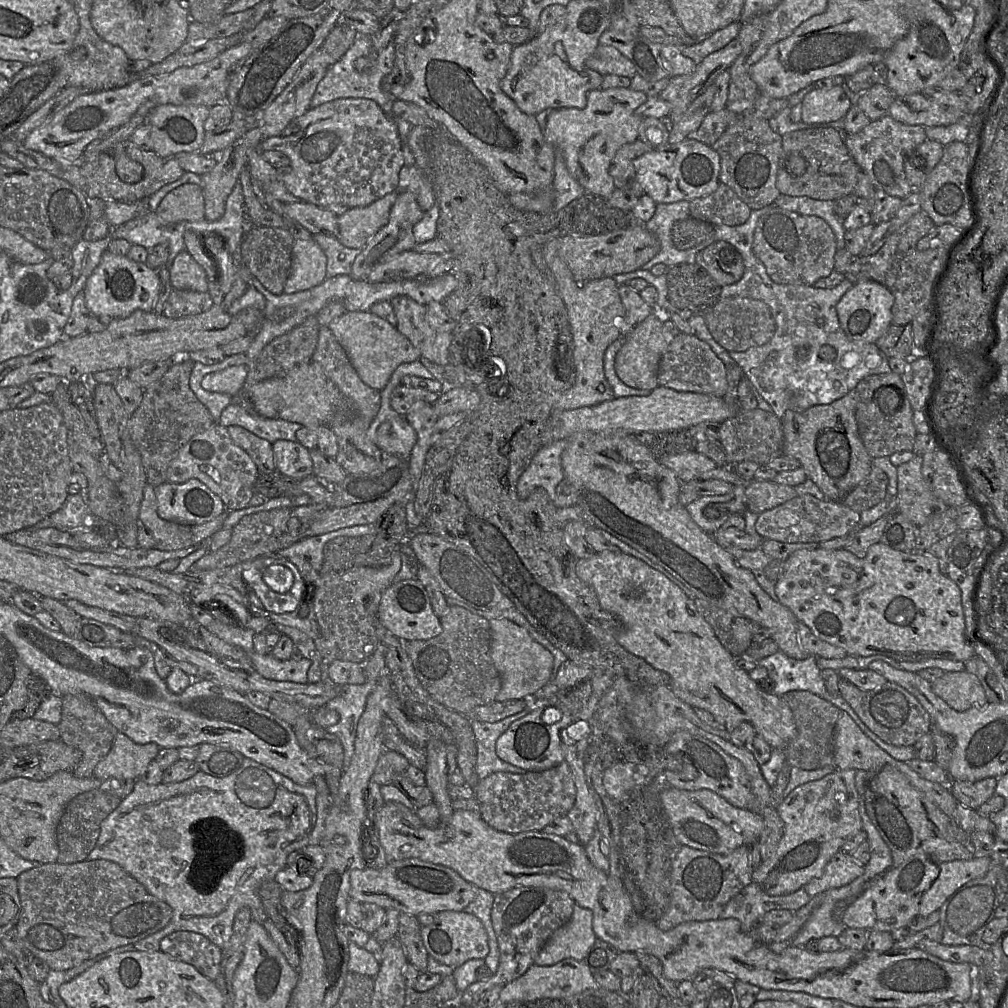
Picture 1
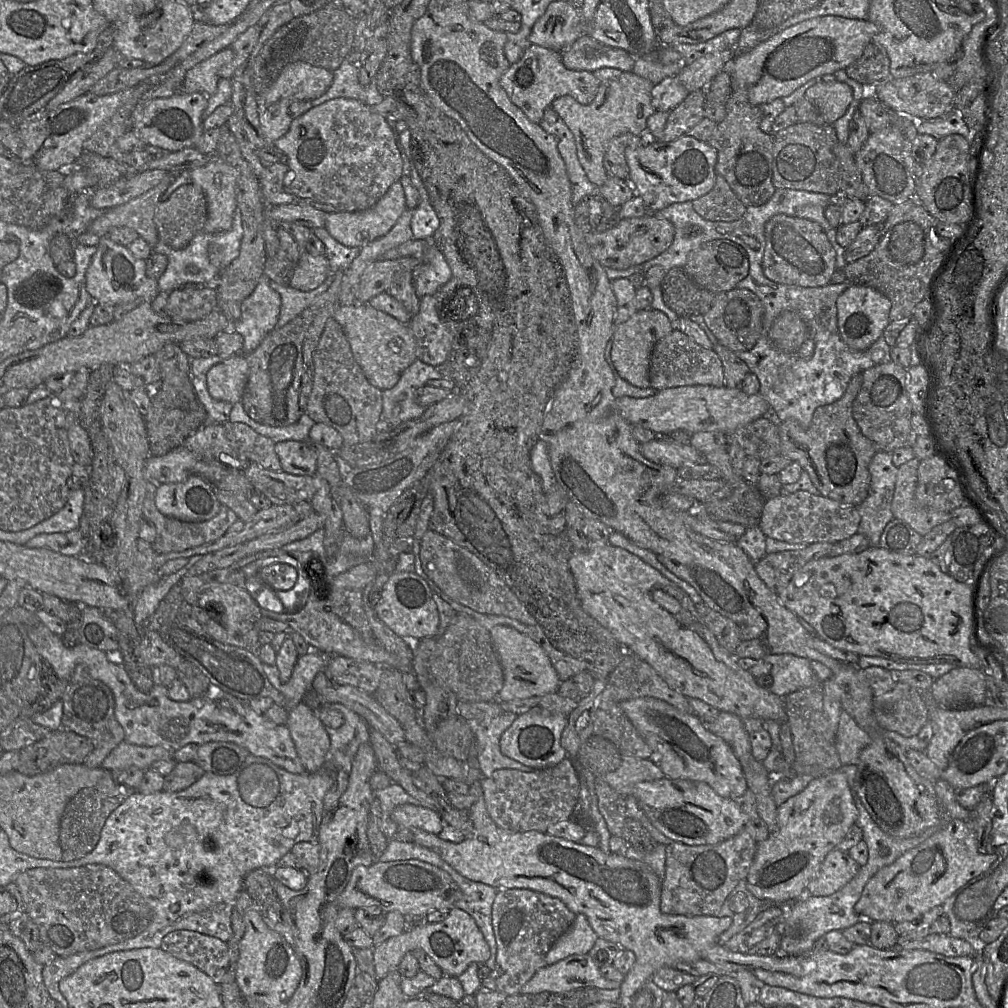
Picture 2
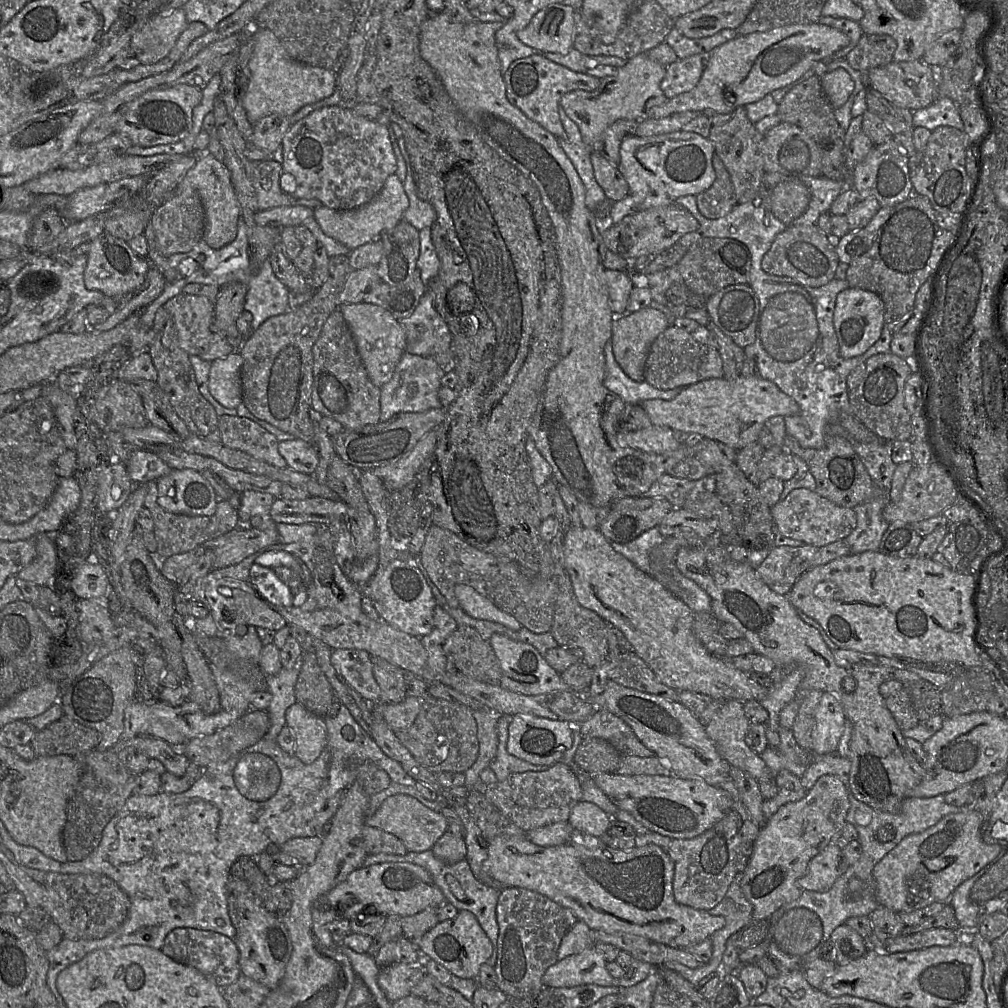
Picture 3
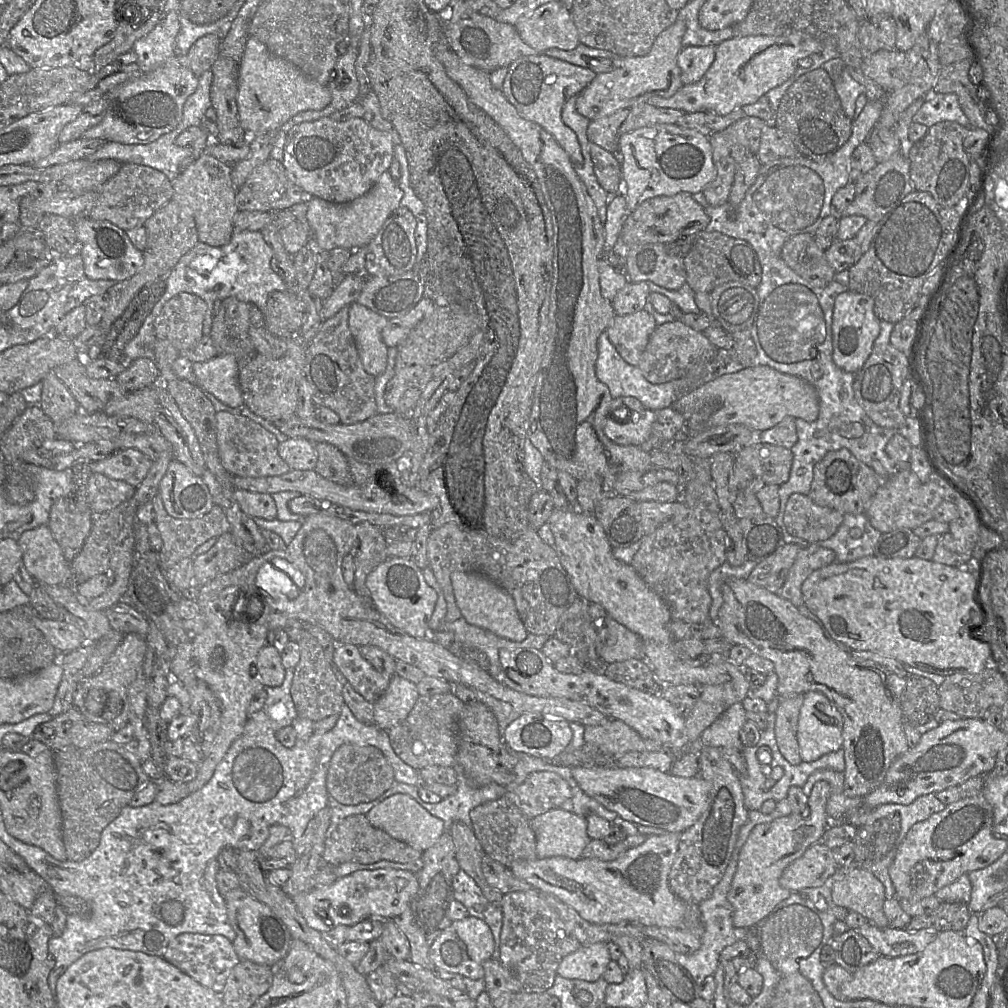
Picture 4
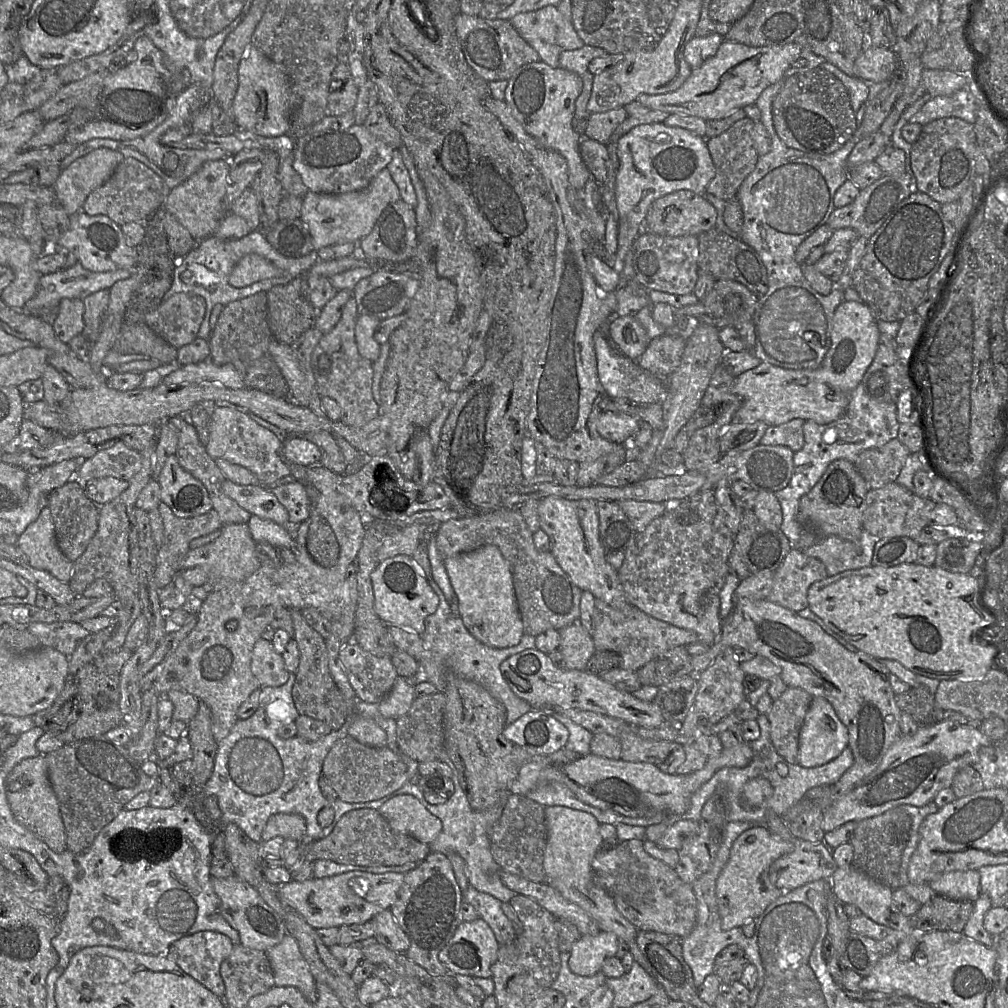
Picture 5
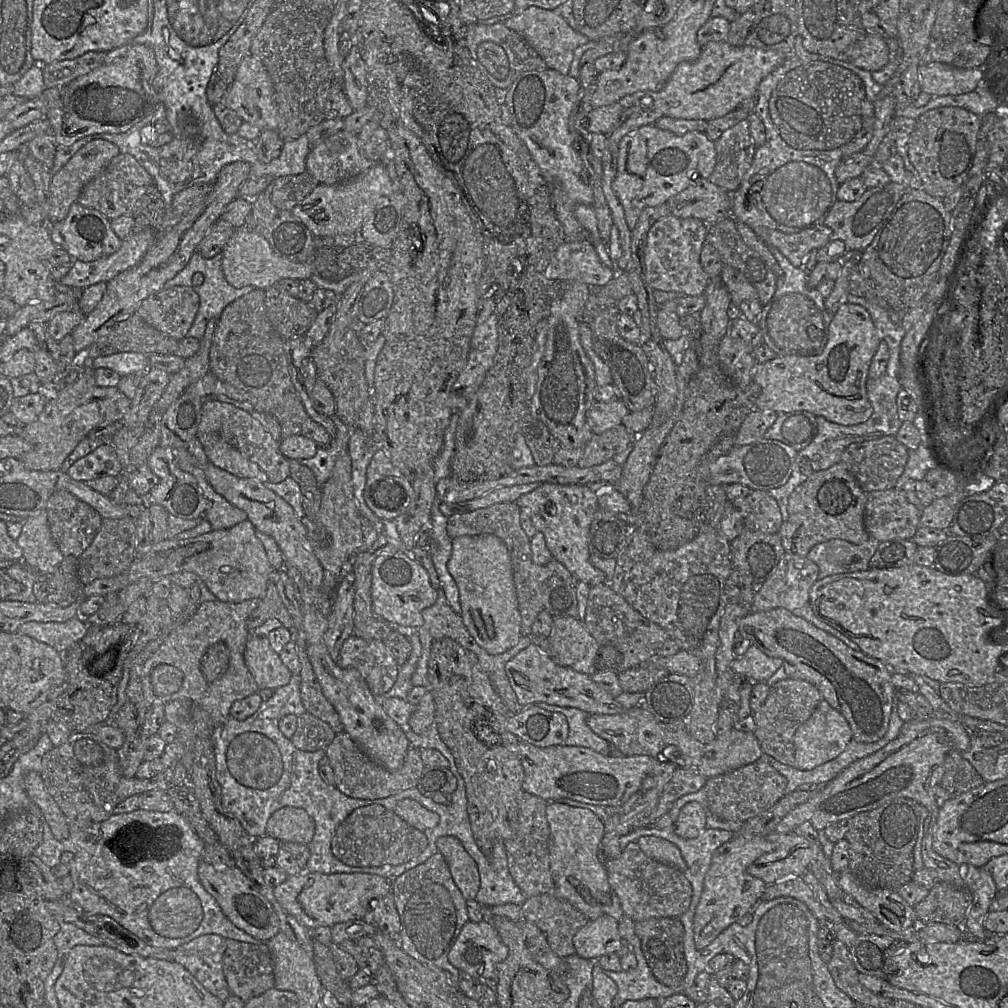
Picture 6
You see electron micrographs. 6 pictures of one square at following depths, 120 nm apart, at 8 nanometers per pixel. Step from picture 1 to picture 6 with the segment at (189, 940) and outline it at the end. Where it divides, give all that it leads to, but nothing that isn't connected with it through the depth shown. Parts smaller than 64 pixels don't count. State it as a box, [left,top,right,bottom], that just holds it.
[173,934,231,1002]

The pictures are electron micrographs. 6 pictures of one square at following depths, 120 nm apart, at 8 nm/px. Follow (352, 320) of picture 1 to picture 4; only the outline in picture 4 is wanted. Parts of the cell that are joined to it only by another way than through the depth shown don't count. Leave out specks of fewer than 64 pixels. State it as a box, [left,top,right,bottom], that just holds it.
[348,302,389,377]

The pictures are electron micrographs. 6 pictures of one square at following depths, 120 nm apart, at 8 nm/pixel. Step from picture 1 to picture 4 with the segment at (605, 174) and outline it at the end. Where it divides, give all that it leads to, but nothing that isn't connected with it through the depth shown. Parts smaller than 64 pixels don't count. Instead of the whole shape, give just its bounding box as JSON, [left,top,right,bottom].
[575,19,685,120]

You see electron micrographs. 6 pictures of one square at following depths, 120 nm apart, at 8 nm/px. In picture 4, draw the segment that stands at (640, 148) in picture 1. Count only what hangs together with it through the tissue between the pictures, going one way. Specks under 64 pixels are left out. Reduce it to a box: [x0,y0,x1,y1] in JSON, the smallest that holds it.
[587,109,629,154]

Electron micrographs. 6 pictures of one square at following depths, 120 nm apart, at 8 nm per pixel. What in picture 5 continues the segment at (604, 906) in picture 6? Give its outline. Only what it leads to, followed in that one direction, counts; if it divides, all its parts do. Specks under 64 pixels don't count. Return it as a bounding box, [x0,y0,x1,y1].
[545,806,638,942]

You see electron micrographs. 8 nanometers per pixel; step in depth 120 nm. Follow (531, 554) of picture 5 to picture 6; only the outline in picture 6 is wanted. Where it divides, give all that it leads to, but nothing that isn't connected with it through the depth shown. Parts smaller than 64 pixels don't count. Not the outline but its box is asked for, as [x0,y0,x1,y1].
[446,502,578,636]

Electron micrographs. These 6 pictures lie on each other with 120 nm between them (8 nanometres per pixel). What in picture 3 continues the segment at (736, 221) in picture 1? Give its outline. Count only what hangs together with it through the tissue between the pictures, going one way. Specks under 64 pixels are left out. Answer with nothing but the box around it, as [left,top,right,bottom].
[696,153,738,219]

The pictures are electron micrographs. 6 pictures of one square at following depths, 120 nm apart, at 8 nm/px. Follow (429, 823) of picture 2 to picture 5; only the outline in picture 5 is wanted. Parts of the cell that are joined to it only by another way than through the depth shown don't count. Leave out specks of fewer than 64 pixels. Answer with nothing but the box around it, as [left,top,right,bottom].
[378,794,442,845]

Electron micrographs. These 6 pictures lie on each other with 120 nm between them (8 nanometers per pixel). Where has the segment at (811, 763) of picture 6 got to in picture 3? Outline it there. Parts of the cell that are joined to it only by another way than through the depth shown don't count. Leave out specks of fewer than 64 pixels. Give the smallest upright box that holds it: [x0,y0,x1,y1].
[812,692,846,755]

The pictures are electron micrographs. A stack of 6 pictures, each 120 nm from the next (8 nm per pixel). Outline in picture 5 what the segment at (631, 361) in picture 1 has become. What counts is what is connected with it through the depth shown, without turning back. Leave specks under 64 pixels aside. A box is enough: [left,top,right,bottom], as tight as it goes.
[609,316,650,361]

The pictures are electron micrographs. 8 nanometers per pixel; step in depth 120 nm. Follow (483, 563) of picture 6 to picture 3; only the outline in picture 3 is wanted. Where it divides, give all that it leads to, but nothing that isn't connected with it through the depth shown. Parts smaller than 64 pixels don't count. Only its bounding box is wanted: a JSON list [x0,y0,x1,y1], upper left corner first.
[455,584,522,631]

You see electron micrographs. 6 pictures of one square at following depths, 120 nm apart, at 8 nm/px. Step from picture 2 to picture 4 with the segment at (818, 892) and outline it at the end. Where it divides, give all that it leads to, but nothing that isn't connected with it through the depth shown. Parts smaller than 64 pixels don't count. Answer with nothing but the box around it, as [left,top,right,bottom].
[779,840,838,892]

